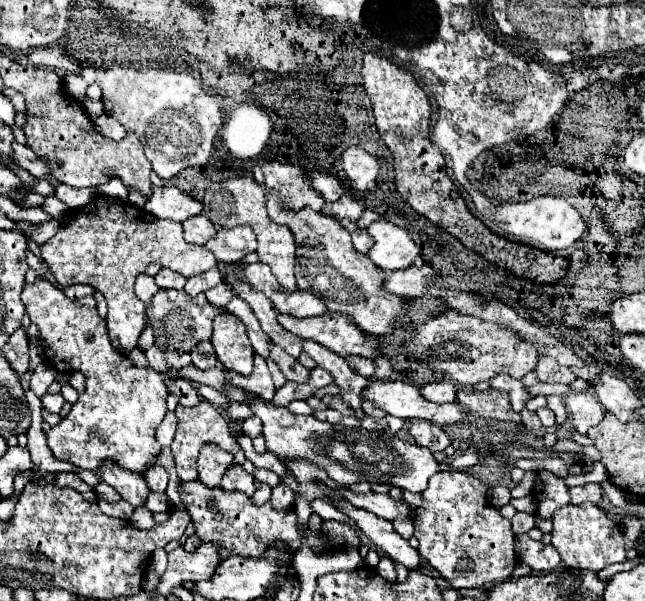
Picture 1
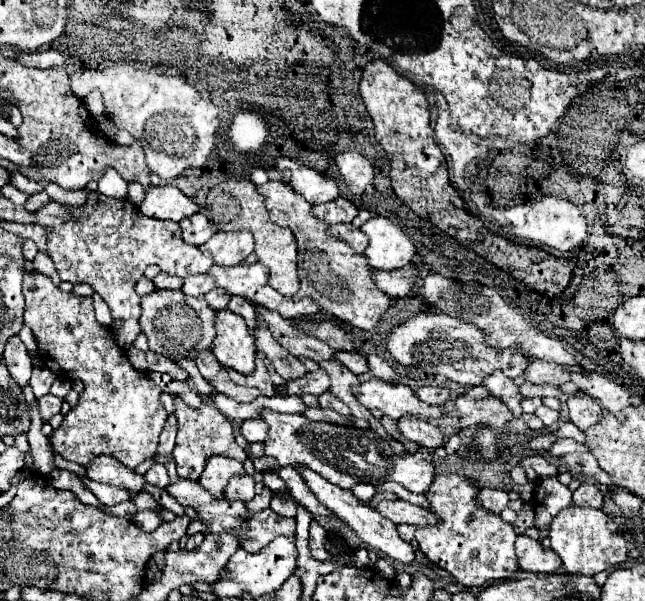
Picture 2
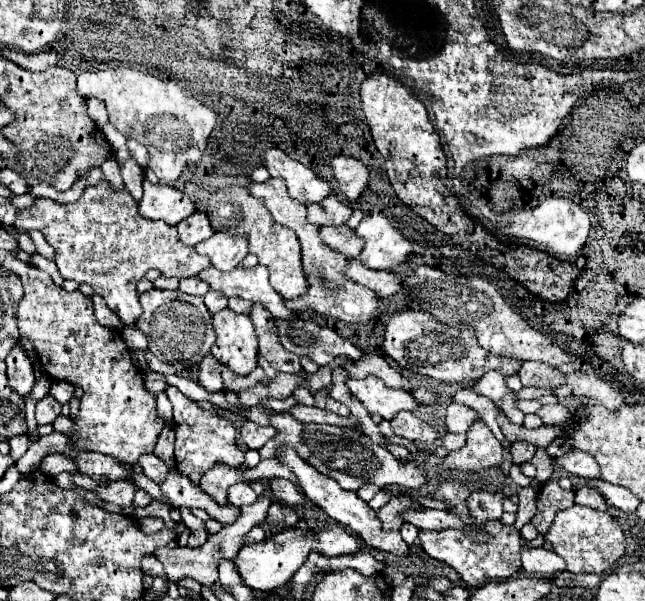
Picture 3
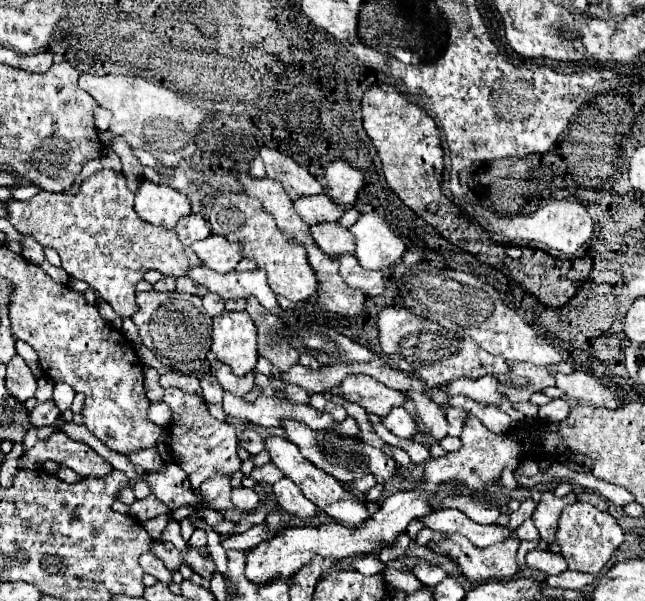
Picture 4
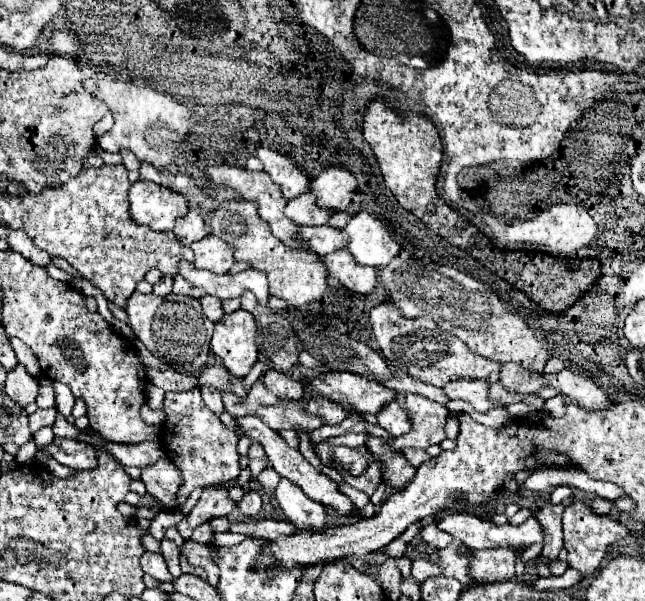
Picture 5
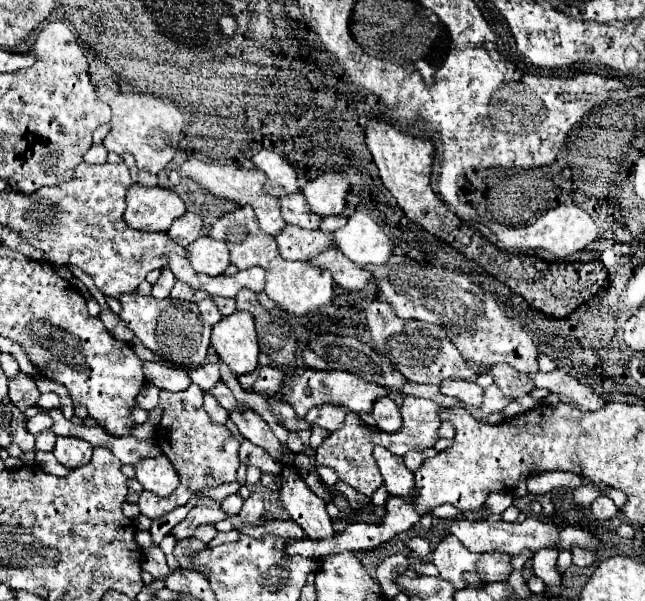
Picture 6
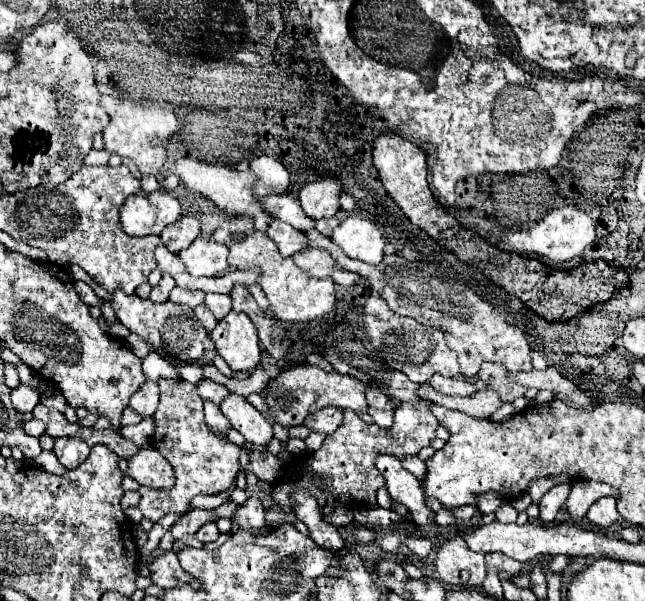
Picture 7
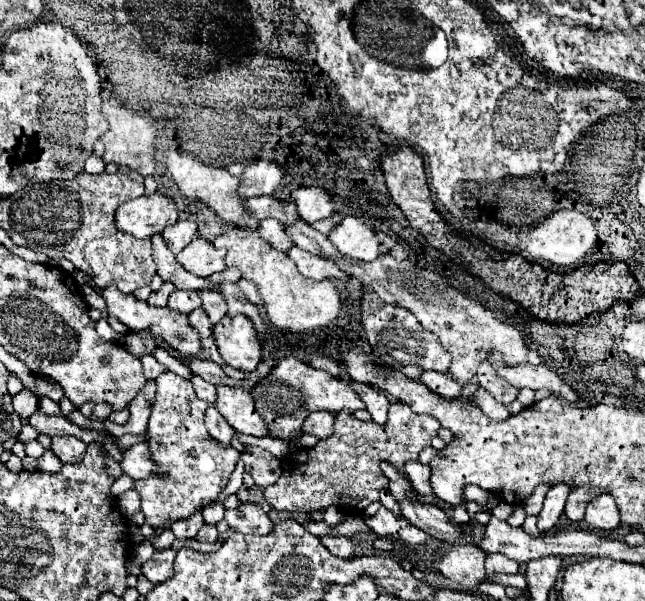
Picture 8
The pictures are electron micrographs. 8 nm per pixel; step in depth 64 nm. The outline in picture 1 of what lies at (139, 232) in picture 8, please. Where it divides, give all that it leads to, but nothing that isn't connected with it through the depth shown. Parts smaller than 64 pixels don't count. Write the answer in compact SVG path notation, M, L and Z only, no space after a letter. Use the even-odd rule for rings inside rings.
M176 186L152 188L152 198L146 202L144 210L156 218L168 218L174 222L184 222L190 216L202 212L202 204L190 194L178 190Z

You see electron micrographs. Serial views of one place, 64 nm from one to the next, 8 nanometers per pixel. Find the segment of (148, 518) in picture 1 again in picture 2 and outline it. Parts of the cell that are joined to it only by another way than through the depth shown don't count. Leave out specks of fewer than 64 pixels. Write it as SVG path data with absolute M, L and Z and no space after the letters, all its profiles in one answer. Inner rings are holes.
M140 510L134 516L134 524L146 532L154 532L162 524L162 520L158 518L158 514L154 510Z

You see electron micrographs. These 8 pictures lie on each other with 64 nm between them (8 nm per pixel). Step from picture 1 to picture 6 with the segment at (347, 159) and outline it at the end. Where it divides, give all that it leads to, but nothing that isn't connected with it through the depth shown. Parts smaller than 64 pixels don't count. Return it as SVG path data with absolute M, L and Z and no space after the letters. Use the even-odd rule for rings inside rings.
M324 172L316 180L310 180L302 190L308 208L320 216L342 214L348 192L350 180L338 172Z

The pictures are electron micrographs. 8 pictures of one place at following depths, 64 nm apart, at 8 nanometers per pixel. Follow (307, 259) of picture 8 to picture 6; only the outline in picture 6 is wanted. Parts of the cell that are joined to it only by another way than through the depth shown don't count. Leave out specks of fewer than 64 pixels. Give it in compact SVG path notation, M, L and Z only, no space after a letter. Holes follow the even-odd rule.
M326 250L310 262L320 268L328 268L334 276L334 282L344 290L362 290L372 280L372 272L368 268L356 266L340 250Z

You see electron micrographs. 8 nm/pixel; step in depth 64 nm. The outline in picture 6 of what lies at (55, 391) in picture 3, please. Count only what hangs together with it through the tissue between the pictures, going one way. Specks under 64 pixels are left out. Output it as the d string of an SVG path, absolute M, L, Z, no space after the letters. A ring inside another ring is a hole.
M48 378L36 380L36 385L40 393L54 392L60 396L60 410L66 414L68 410L68 390L64 386L52 382Z

